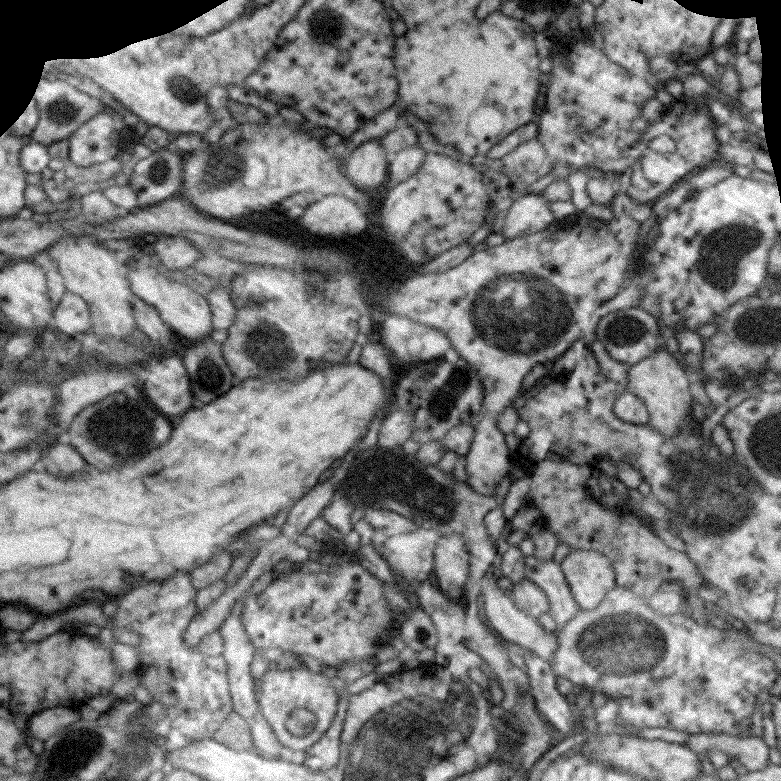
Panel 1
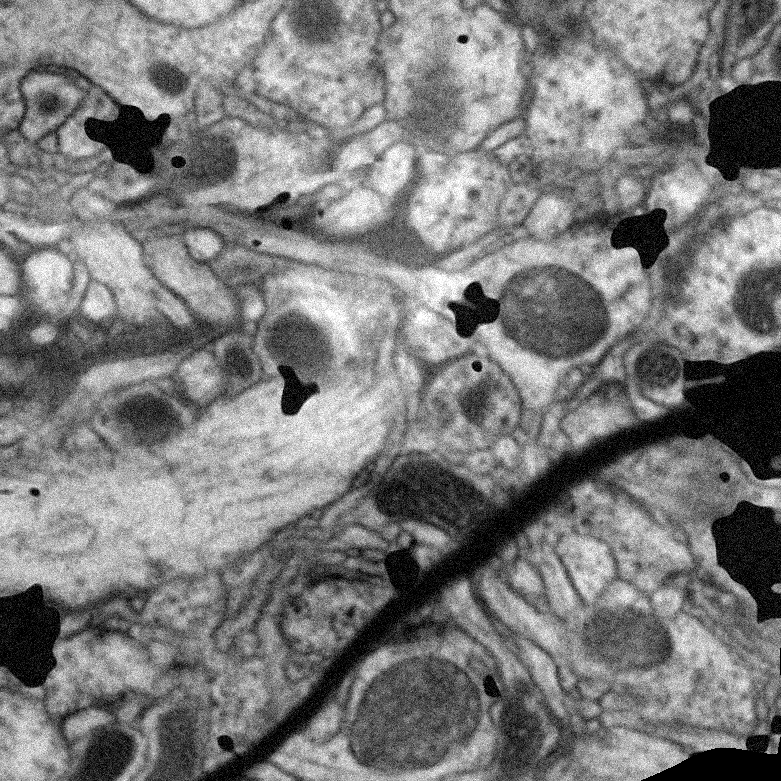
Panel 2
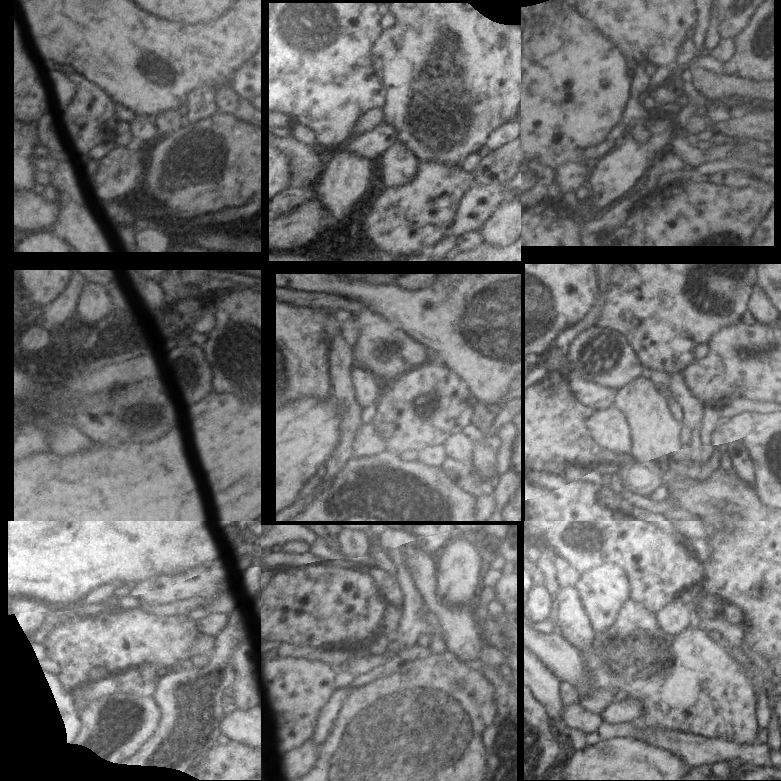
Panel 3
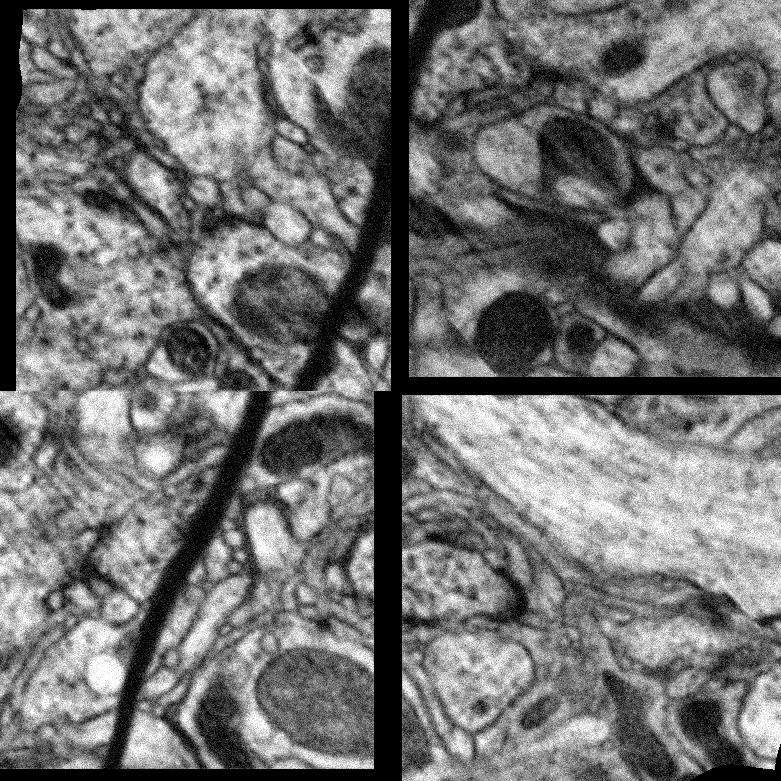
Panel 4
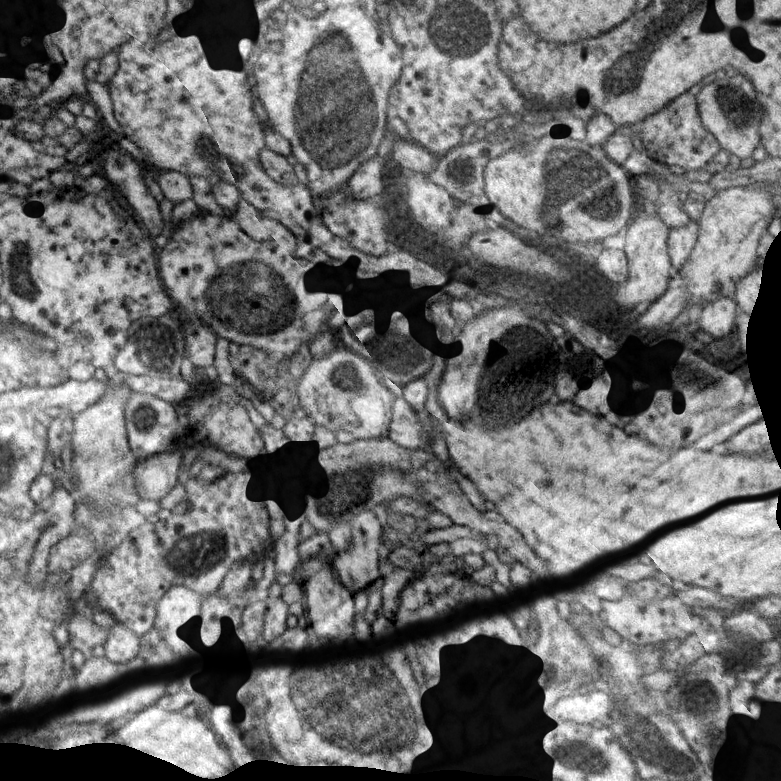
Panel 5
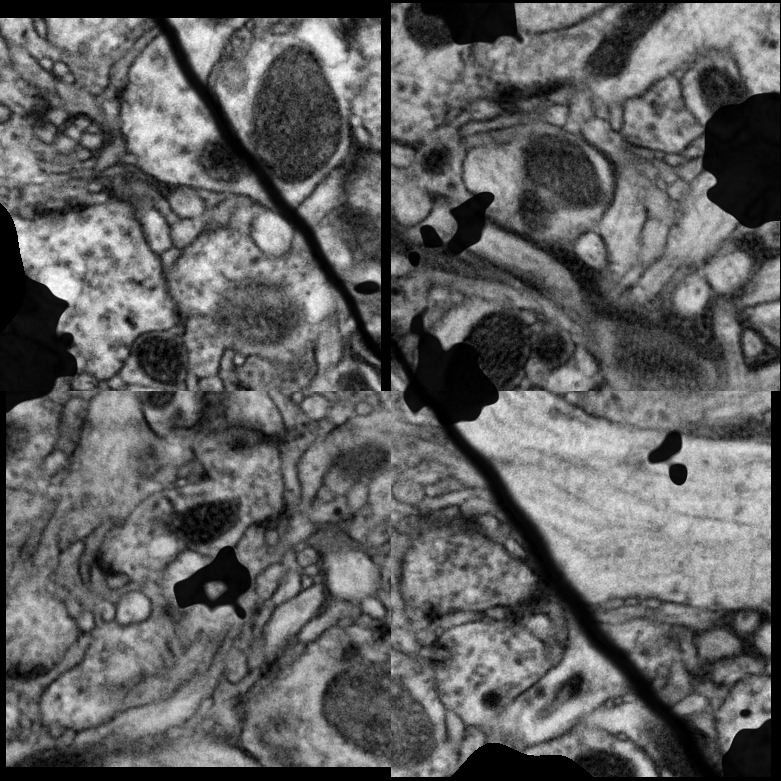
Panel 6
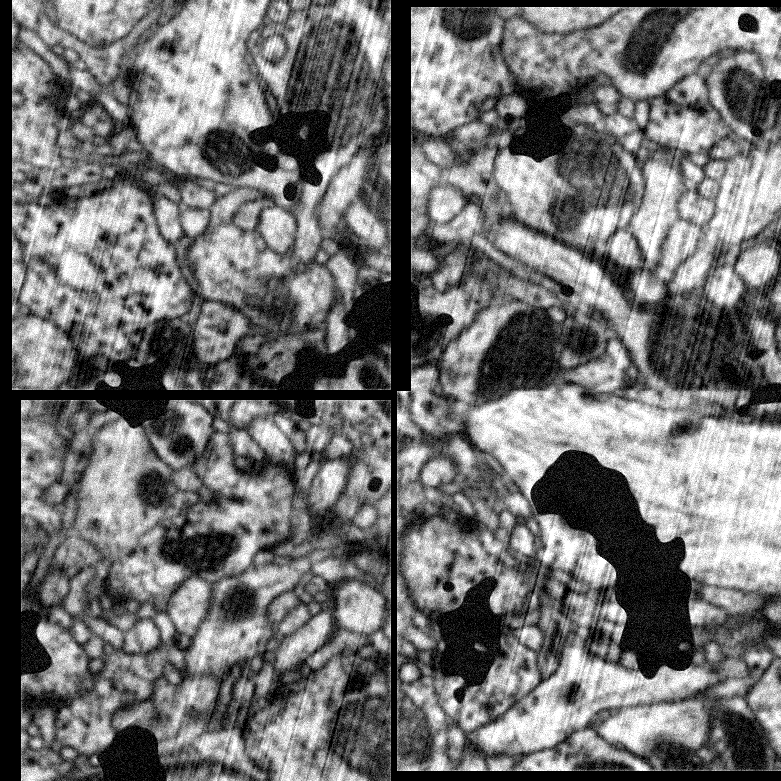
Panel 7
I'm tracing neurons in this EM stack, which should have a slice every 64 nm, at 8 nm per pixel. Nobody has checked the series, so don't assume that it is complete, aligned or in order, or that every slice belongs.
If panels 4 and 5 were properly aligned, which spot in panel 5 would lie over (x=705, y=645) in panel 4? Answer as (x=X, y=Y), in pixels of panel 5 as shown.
(x=714, y=645)

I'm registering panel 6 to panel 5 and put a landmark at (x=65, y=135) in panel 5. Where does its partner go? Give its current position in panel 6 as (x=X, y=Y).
(x=71, y=152)

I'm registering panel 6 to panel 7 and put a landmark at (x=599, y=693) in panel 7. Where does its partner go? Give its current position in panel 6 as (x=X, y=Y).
(x=605, y=683)

